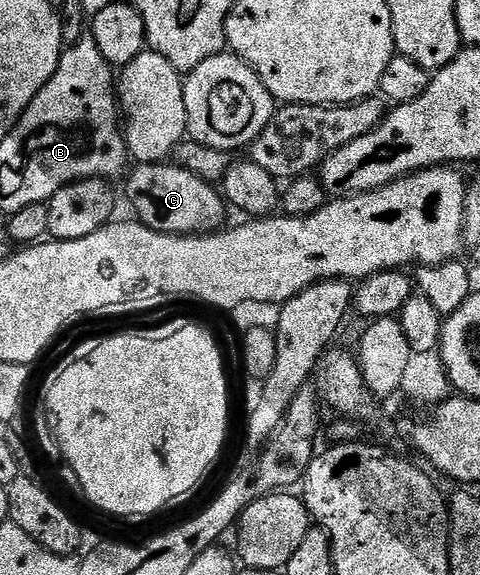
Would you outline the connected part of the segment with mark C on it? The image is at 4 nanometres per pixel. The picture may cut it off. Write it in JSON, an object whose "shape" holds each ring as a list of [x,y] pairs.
{"shape":[[[172,162],[137,164],[128,176],[125,192],[133,207],[132,215],[151,230],[172,236],[192,236],[218,231],[226,223],[227,205],[220,191]]]}

